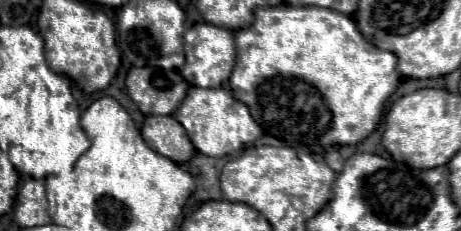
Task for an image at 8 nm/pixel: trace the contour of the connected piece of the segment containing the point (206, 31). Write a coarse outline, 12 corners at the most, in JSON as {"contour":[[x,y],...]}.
{"contour":[[201,22],[185,32],[181,76],[221,88],[235,66],[233,32]]}

